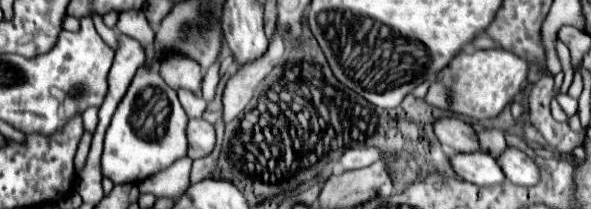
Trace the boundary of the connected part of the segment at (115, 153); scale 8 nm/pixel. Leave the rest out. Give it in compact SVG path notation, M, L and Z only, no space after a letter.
M140 68L134 76L126 96L122 98L104 138L102 176L114 184L142 182L188 154L186 136L188 116L184 114L176 92L162 80L156 70Z

